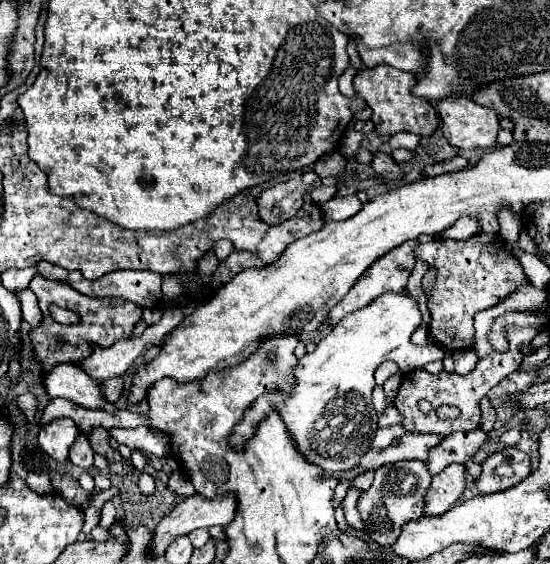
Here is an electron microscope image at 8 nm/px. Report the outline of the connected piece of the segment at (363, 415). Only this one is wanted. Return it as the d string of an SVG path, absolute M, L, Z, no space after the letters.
M385 293L369 307L353 311L333 331L315 347L313 353L303 355L293 369L295 387L291 395L281 391L269 391L253 401L245 411L241 423L237 423L229 435L229 447L243 451L245 441L249 441L259 423L271 411L281 413L285 429L289 431L297 451L301 455L325 469L325 471L347 471L357 467L359 459L369 451L373 435L377 431L377 413L371 405L371 391L375 387L373 373L379 363L391 359L399 365L401 373L419 369L425 363L443 359L445 351L429 351L429 347L419 347L411 343L413 331L421 323L421 313L417 303L403 293Z

